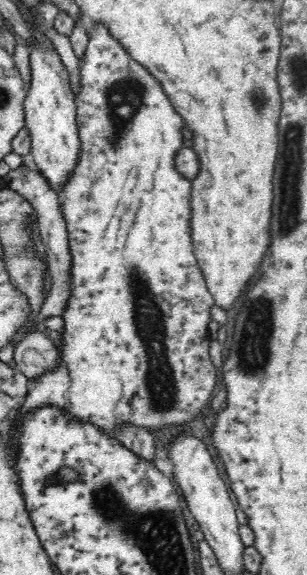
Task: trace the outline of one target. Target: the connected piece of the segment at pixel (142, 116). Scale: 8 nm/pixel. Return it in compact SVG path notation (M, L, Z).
M100 24L91 25L93 30L88 30L89 42L84 59L81 61L82 90L75 97L82 147L76 171L72 173L70 181L60 193L61 210L67 223L70 253L72 254L71 298L63 315L66 328L63 333L64 346L61 349L59 366L48 372L48 375L42 375L38 381L35 381L34 389L27 392L27 395L21 400L20 406L23 411L30 411L30 409L36 409L46 403L56 405L80 421L89 421L97 425L108 435L113 435L114 427L120 423L123 425L135 423L150 431L158 431L166 425L190 423L192 419L198 417L200 409L212 399L212 391L214 391L214 387L217 387L218 373L216 371L218 368L213 364L209 354L211 337L208 333L208 323L211 320L210 307L215 299L208 289L206 278L203 276L196 254L193 252L190 207L192 184L174 168L174 158L172 158L176 155L176 151L183 147L182 127L185 125L184 121L174 110L170 100L162 91L160 83L150 73L146 73L148 70L140 67L138 62L130 58L120 42L106 28L102 28Z

